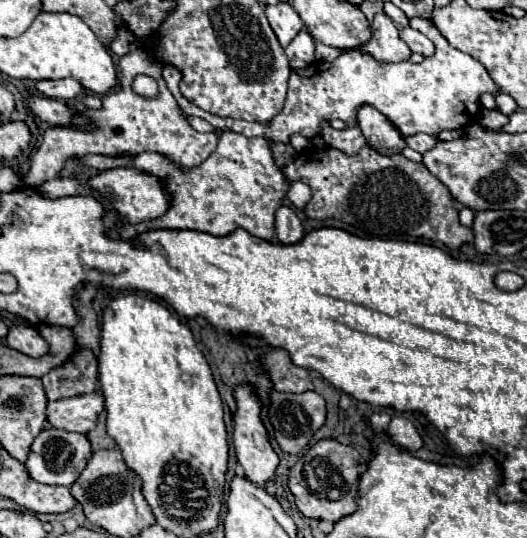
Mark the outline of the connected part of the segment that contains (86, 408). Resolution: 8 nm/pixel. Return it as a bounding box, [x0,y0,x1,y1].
[47,393,103,433]

